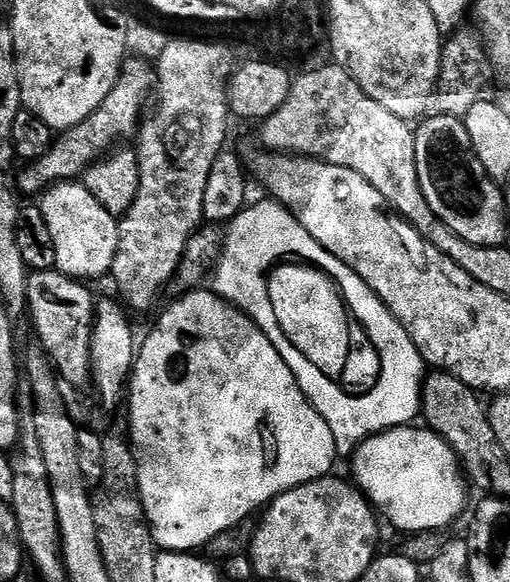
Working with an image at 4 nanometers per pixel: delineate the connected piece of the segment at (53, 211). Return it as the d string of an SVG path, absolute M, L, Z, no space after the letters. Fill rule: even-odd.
M58 182L43 192L42 214L56 246L56 265L62 274L74 280L93 281L113 270L119 246L119 220L105 211L81 182Z

